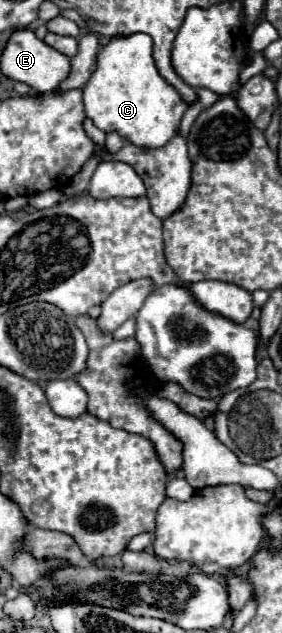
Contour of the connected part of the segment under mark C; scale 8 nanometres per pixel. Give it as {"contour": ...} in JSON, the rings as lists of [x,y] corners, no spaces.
{"contour":[[[145,33],[115,35],[109,39],[109,43],[105,47],[99,49],[97,69],[91,75],[89,83],[85,83],[85,87],[83,87],[83,103],[85,103],[87,117],[93,119],[93,123],[101,131],[105,131],[105,133],[117,131],[127,141],[131,141],[133,145],[139,145],[139,147],[163,147],[179,129],[181,117],[187,109],[179,91],[173,85],[169,85],[157,71],[155,61],[153,61],[153,39]]]}

